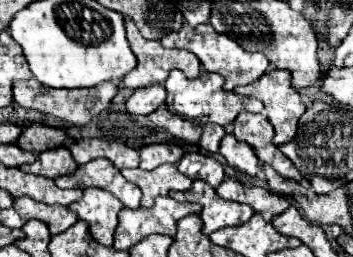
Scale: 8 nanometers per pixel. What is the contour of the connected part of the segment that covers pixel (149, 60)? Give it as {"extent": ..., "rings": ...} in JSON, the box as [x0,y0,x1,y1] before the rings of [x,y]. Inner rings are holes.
{"extent":[123,18,201,88],"rings":[[[123,18],[125,20],[125,30],[127,30],[127,40],[129,46],[133,50],[133,54],[137,56],[137,68],[131,70],[125,78],[123,84],[127,88],[141,88],[153,82],[163,84],[169,76],[171,70],[181,70],[187,78],[195,78],[201,72],[201,64],[199,60],[187,52],[187,50],[167,50],[163,48],[157,40],[145,40],[137,26],[133,24],[131,18]]]}

